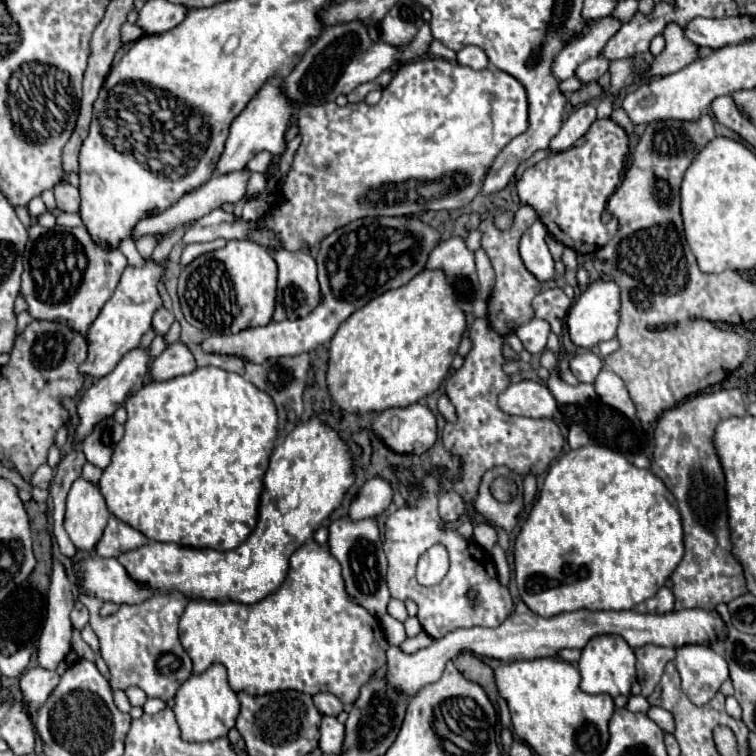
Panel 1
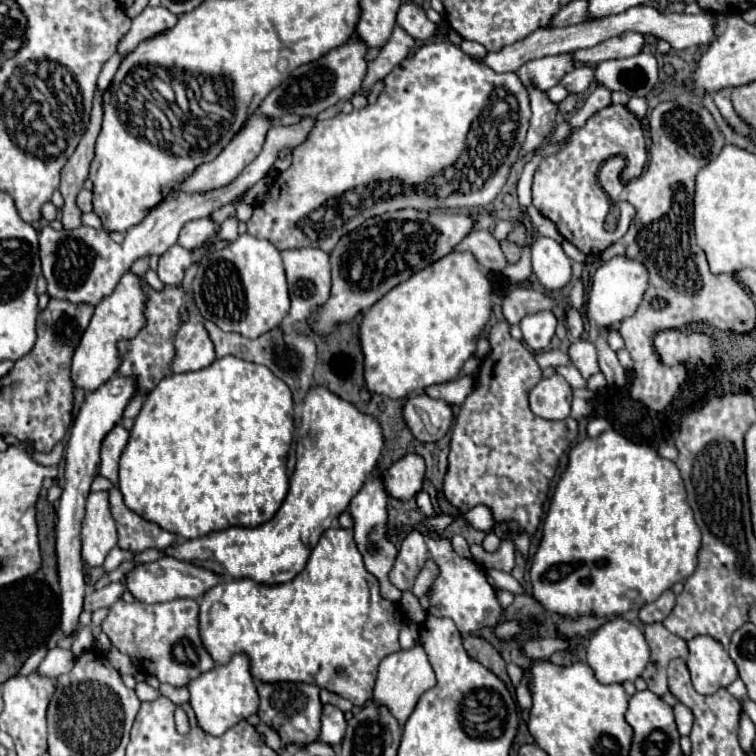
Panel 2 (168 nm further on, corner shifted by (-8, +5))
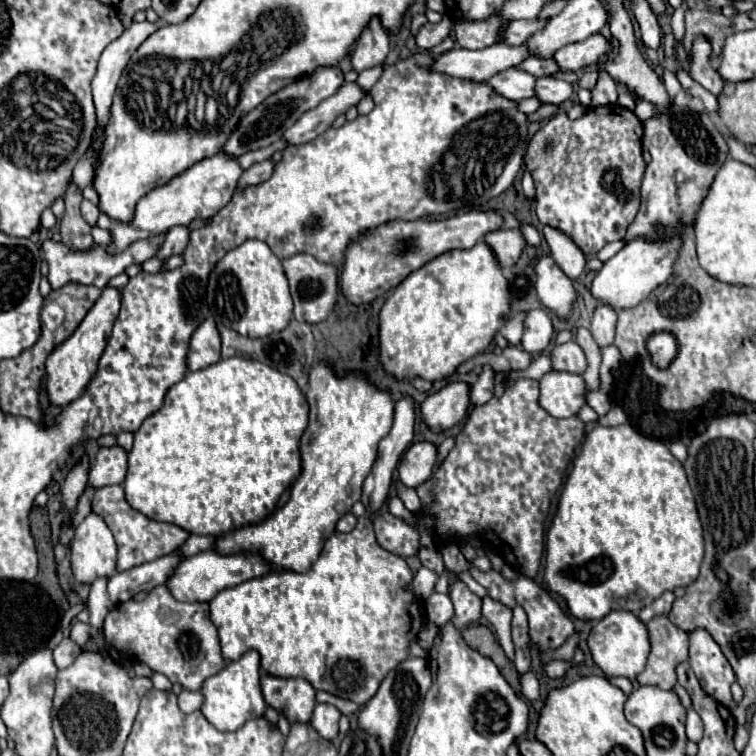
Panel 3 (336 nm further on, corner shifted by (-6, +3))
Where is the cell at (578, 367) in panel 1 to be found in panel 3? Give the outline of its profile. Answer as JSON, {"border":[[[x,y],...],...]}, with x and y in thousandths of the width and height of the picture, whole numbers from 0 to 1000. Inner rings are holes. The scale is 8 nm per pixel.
{"border":[[[755,450],[755,452],[737,455],[729,460],[729,484],[731,484],[731,489],[739,489],[739,492],[771,495],[776,487],[776,476],[774,476],[769,458],[763,458]]]}

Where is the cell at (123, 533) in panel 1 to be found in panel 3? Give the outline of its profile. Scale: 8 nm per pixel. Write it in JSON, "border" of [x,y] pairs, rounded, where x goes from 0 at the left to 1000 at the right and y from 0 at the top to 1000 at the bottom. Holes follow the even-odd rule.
{"border":[[[160,640],[152,643],[136,643],[131,648],[126,648],[123,656],[123,667],[120,672],[139,688],[139,693],[144,696],[144,701],[152,709],[155,725],[157,725],[157,738],[155,738],[155,754],[171,754],[176,749],[192,746],[192,743],[202,743],[213,735],[229,733],[234,730],[245,714],[250,712],[250,704],[231,696],[231,693],[218,693],[218,690],[205,690],[200,685],[194,685],[192,680],[187,680],[184,675],[173,672],[165,661],[165,648]]]}

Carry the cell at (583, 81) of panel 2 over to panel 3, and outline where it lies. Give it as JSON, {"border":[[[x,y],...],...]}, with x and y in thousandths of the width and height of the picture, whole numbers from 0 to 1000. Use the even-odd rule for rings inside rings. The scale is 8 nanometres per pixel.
{"border":[[[718,101],[708,106],[708,130],[716,132],[716,138],[745,138],[758,127],[758,114],[753,108],[737,106],[731,101]]]}

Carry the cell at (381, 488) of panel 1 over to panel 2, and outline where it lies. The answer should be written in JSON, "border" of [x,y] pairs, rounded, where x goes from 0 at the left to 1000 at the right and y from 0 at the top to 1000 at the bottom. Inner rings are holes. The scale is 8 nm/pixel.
{"border":[[[538,601],[525,608],[512,624],[507,627],[507,640],[512,656],[522,661],[541,661],[546,659],[560,640],[562,630],[562,611],[552,601]]]}

